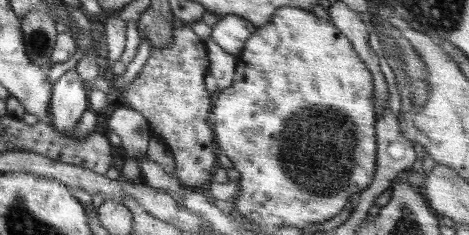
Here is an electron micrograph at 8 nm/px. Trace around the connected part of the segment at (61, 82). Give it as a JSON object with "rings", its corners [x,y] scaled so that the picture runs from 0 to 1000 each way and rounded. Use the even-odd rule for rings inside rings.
{"rings":[[[162,289],[130,323],[113,362],[107,421],[107,523],[115,553],[145,566],[192,460],[186,379]]]}

